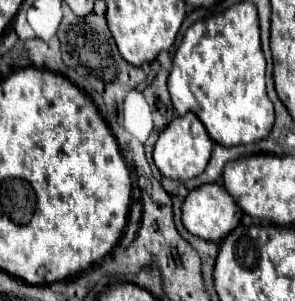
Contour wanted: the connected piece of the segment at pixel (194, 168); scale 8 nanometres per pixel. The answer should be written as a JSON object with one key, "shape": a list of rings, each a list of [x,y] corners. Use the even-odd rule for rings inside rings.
{"shape":[[[186,113],[184,117],[176,117],[174,121],[170,121],[170,125],[160,133],[160,139],[154,147],[154,163],[164,177],[188,181],[198,177],[206,169],[212,155],[212,147],[214,141],[206,133],[200,119],[194,117],[194,113]]]}

